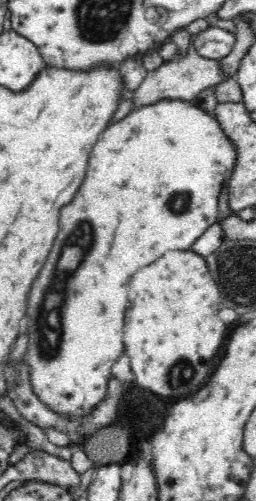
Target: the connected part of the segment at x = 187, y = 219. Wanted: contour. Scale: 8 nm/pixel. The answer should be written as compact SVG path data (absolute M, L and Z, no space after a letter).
M164 99L139 109L133 109L123 120L111 124L107 128L107 132L103 132L103 136L99 136L99 140L95 142L95 148L91 150L87 174L85 174L85 180L81 184L75 200L71 200L71 204L61 208L61 214L59 214L61 230L55 238L55 244L49 252L49 258L47 258L43 270L39 272L39 278L31 286L29 302L27 302L27 318L29 320L27 320L26 335L28 343L23 361L29 365L30 383L35 394L53 412L79 418L79 416L89 414L101 400L105 400L107 382L109 382L109 378L112 378L111 366L123 350L123 324L125 324L123 318L125 318L125 310L129 304L125 290L127 290L131 276L139 268L155 262L159 258L159 254L165 254L167 250L189 250L207 228L218 222L218 196L221 194L223 182L227 182L231 178L231 173L235 170L235 162L237 162L237 151L229 137L219 127L219 121L215 119L215 114L207 114L201 109L201 106L191 101Z

